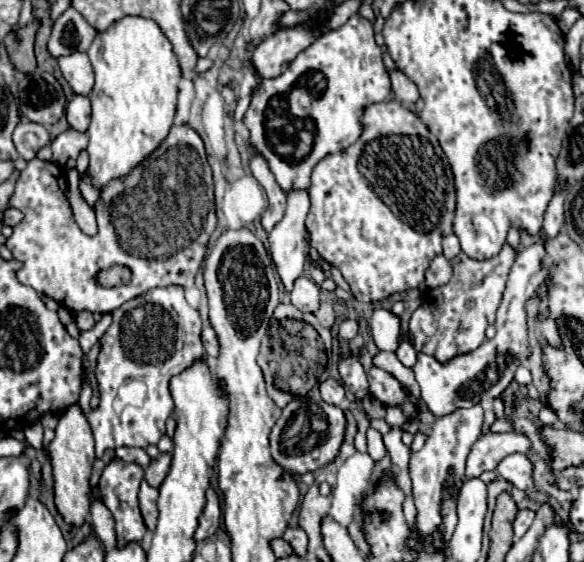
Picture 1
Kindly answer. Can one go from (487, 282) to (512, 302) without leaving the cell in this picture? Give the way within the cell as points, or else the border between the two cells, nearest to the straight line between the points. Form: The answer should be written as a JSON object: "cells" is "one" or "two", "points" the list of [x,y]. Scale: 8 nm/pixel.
{"cells":"two","points":[[494,324],[496,321],[496,314],[499,305],[501,304],[503,291],[505,290],[506,282],[511,267],[515,262],[518,249]]}

